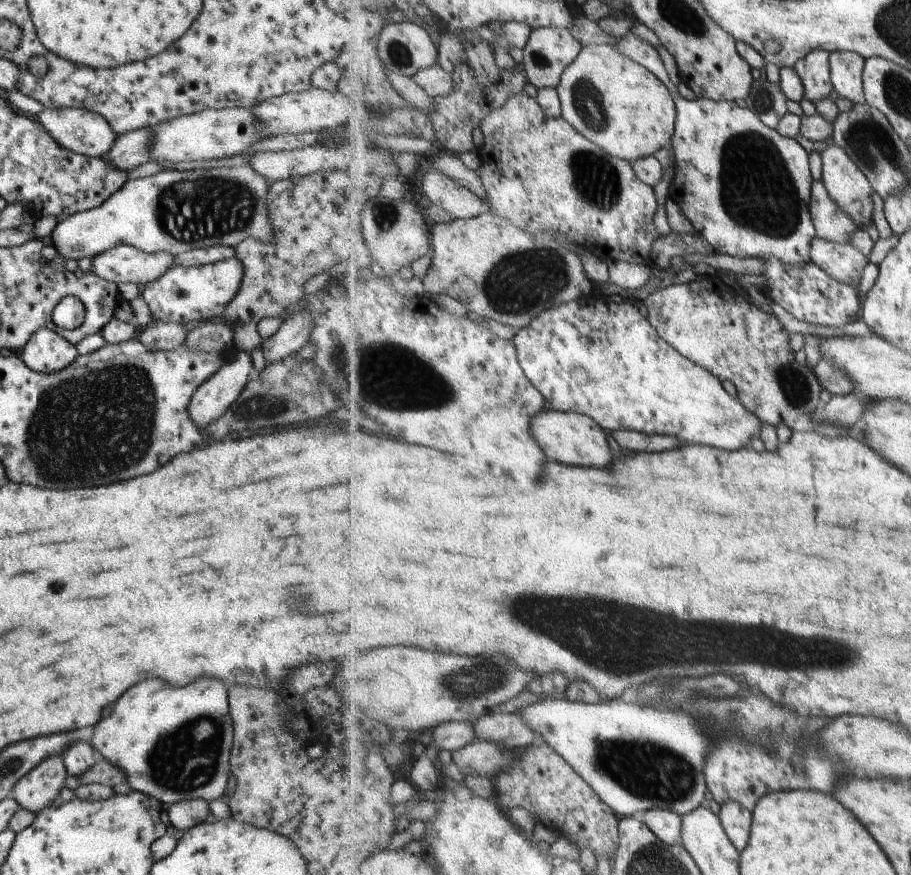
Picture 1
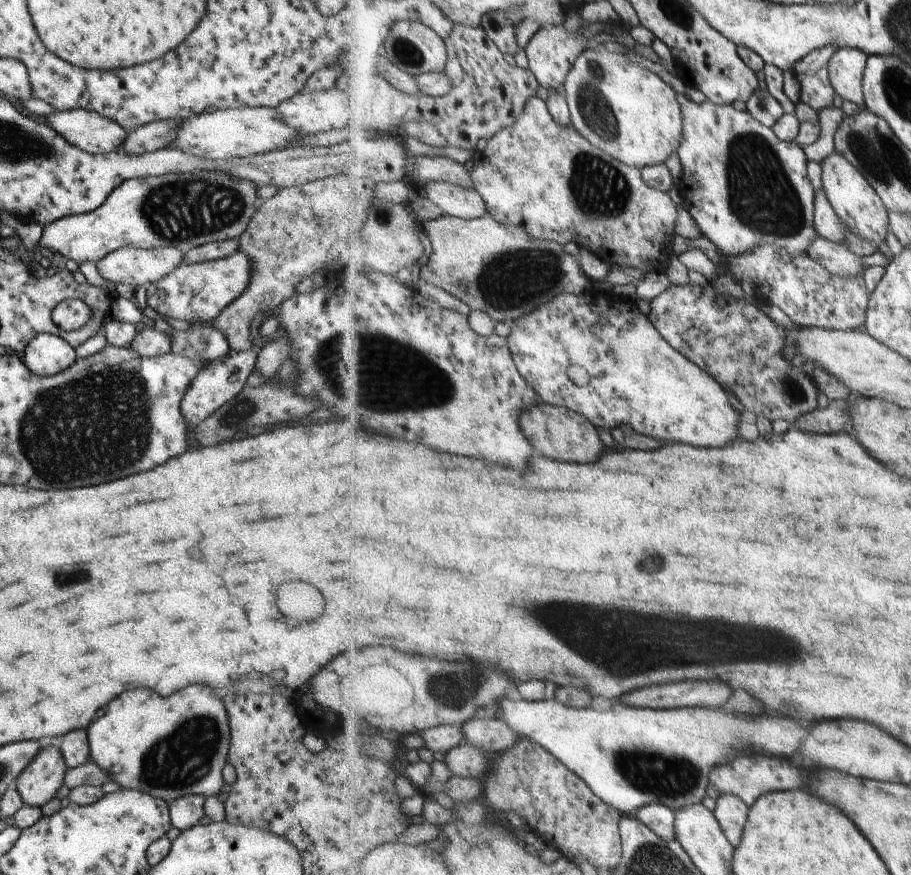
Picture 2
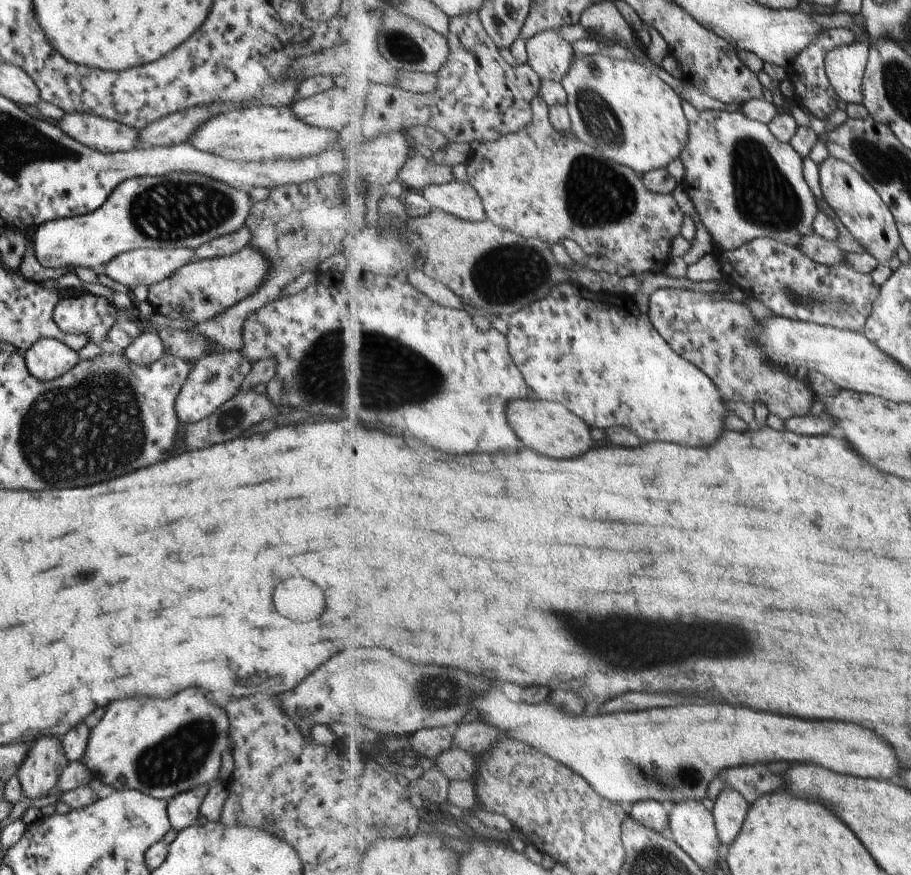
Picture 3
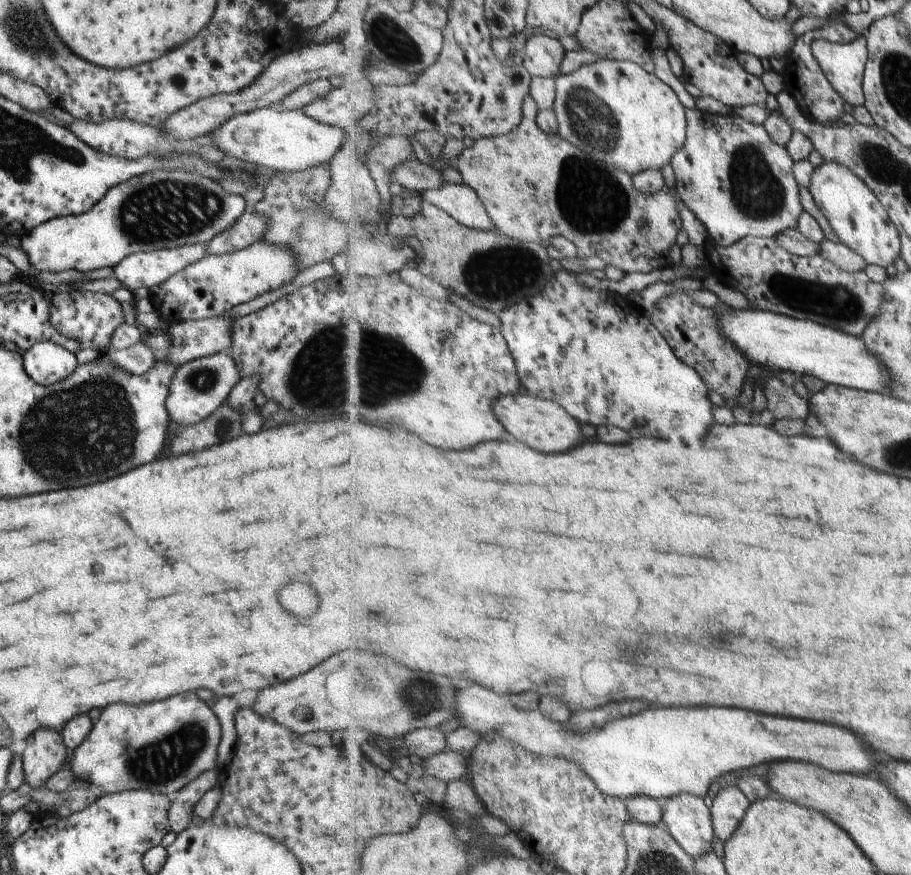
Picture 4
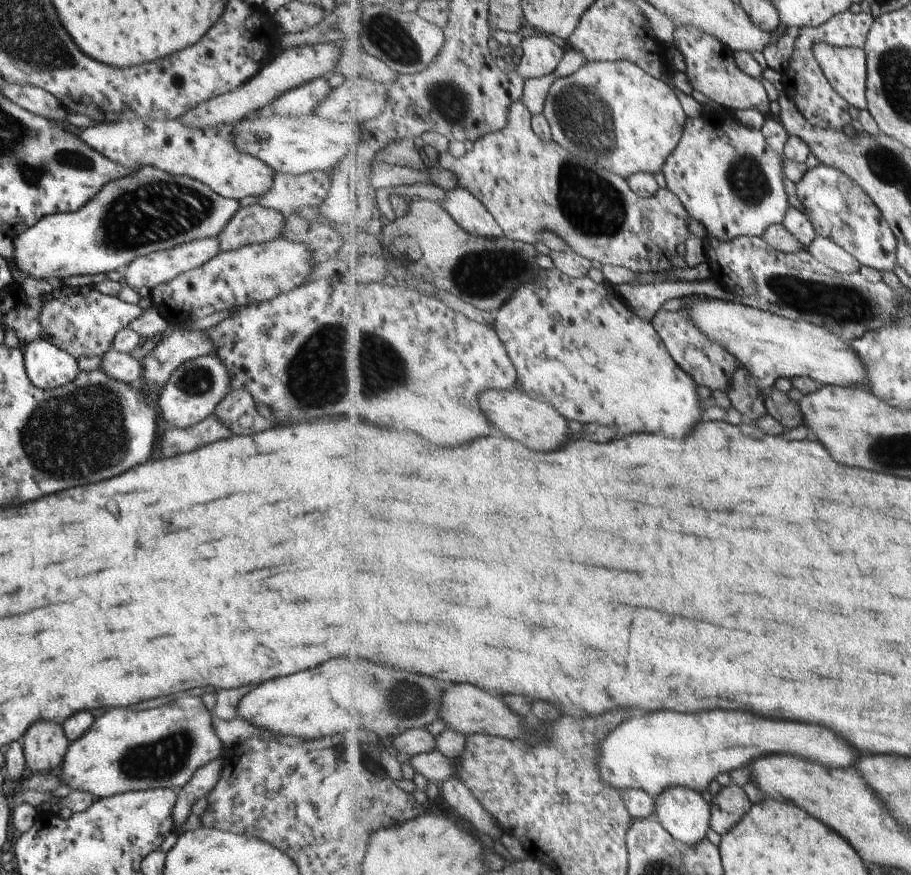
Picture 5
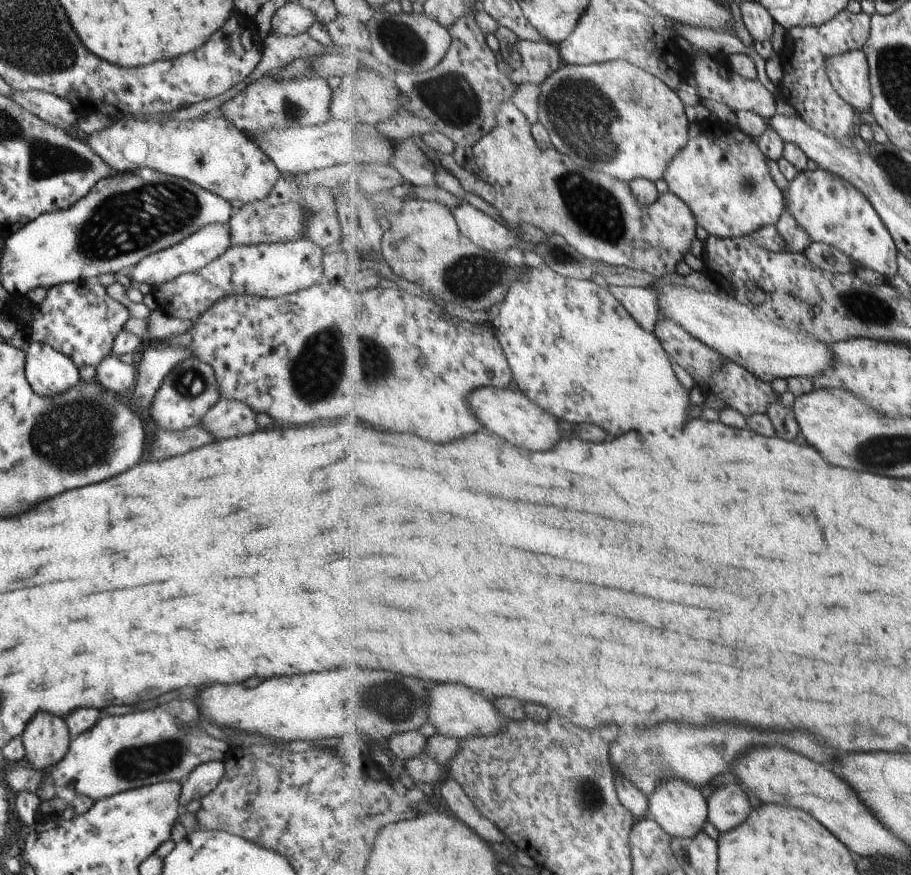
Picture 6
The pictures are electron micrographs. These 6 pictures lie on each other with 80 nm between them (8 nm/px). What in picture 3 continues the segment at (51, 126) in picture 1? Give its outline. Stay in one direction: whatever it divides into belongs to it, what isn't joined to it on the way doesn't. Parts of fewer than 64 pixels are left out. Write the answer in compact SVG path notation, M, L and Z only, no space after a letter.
M65 113L57 126L68 137L102 153L122 153L138 148L139 130L85 113Z

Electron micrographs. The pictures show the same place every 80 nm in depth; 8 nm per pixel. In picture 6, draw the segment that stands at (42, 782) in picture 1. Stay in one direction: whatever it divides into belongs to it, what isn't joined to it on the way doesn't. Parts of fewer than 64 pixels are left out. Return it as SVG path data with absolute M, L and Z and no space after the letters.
M37 712L19 737L24 748L24 764L38 771L59 762L71 739L65 722L47 712Z

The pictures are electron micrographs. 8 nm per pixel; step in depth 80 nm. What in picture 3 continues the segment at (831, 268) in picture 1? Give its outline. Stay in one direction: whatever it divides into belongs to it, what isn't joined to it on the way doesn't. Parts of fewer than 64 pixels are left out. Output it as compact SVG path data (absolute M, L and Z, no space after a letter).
M809 233L802 238L799 250L803 251L809 258L825 266L847 265L845 252L837 246L835 241L828 241L817 233Z

